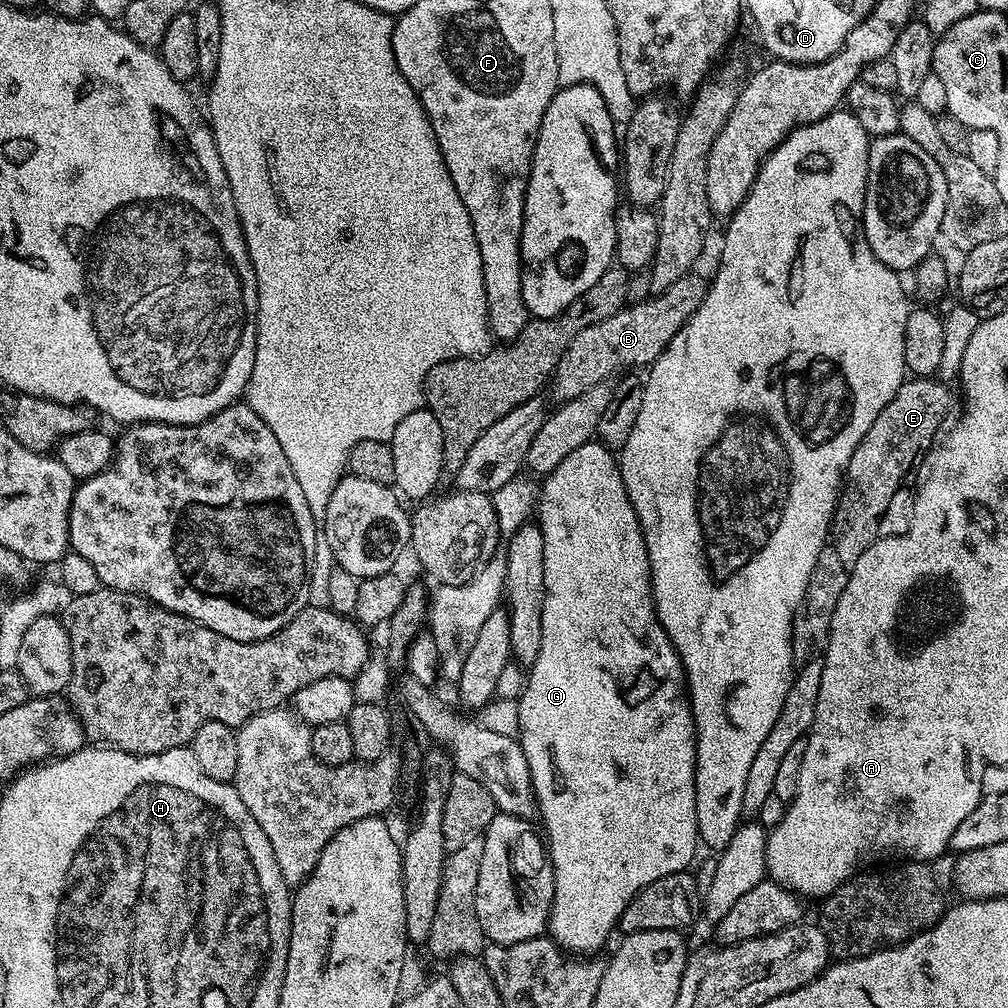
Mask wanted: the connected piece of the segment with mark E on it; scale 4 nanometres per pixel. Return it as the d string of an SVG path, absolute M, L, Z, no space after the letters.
M908 378L896 396L874 418L874 426L866 430L864 441L854 450L844 474L836 513L832 516L830 546L838 550L838 558L852 565L881 535L880 523L904 480L904 475L931 453L944 424L944 415L952 408L952 392L939 378Z

